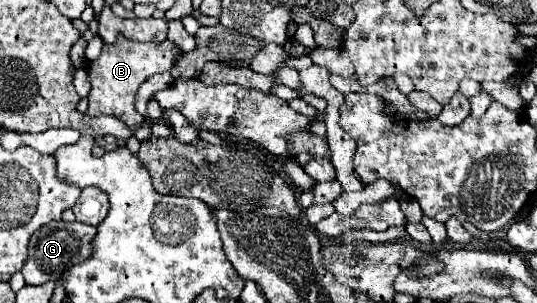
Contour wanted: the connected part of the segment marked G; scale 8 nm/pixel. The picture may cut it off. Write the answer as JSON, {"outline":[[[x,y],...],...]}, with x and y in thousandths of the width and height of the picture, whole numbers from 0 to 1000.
{"outline":[[[101,729],[82,743],[82,756],[71,756],[56,789],[56,848],[41,888],[41,908],[52,941],[78,941],[86,927],[108,927],[119,894],[127,894],[134,875],[145,875],[171,848],[171,789],[179,782],[179,749],[119,729]]]}

